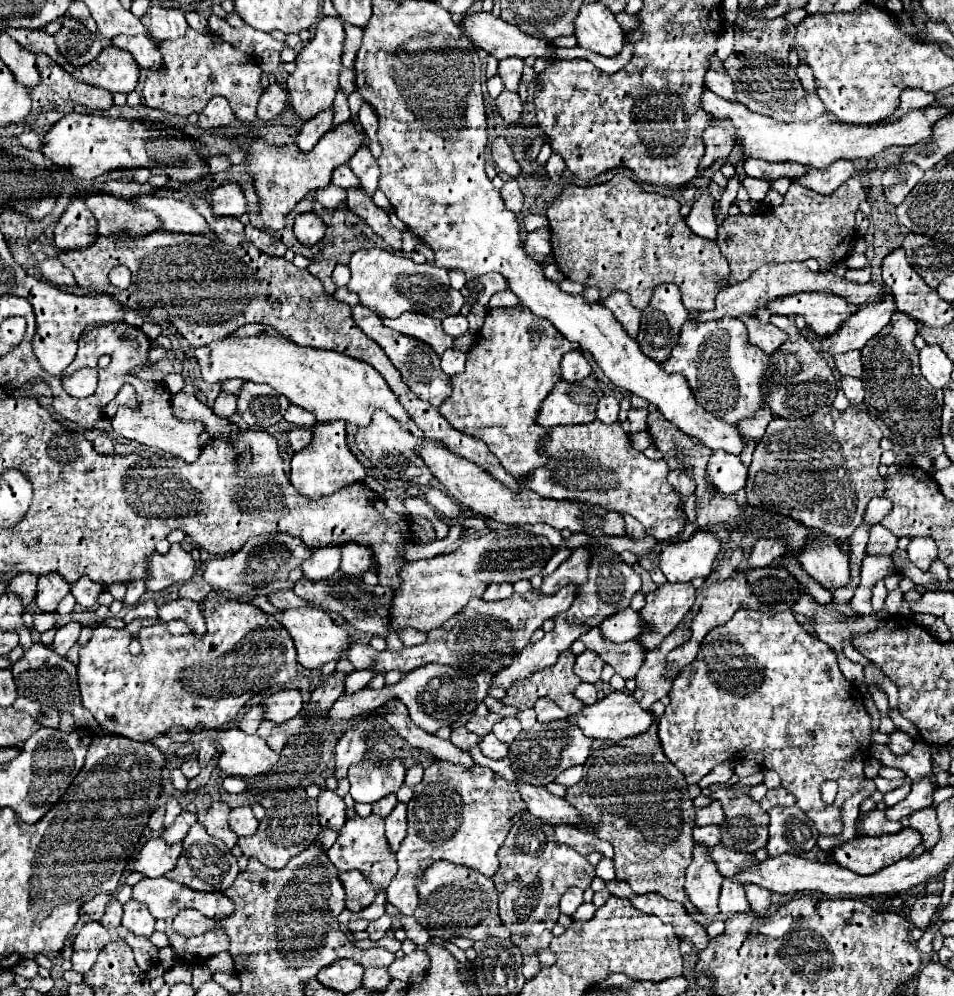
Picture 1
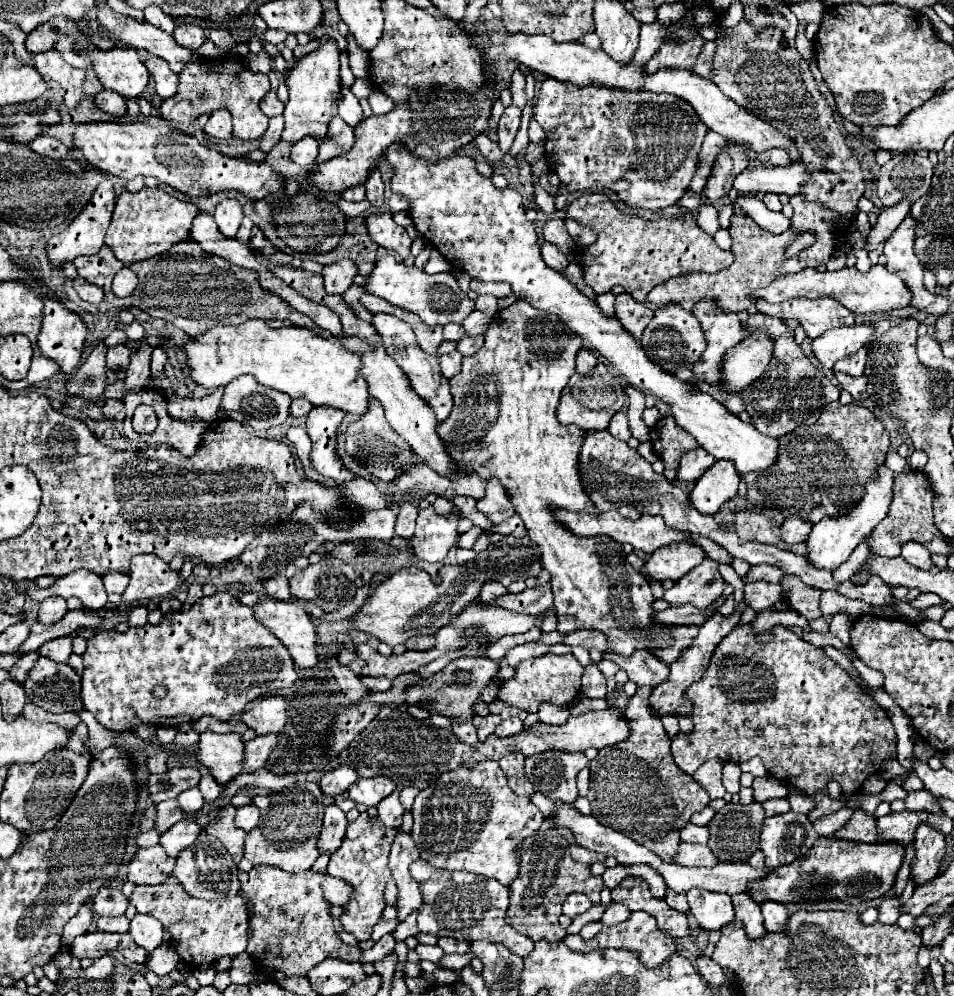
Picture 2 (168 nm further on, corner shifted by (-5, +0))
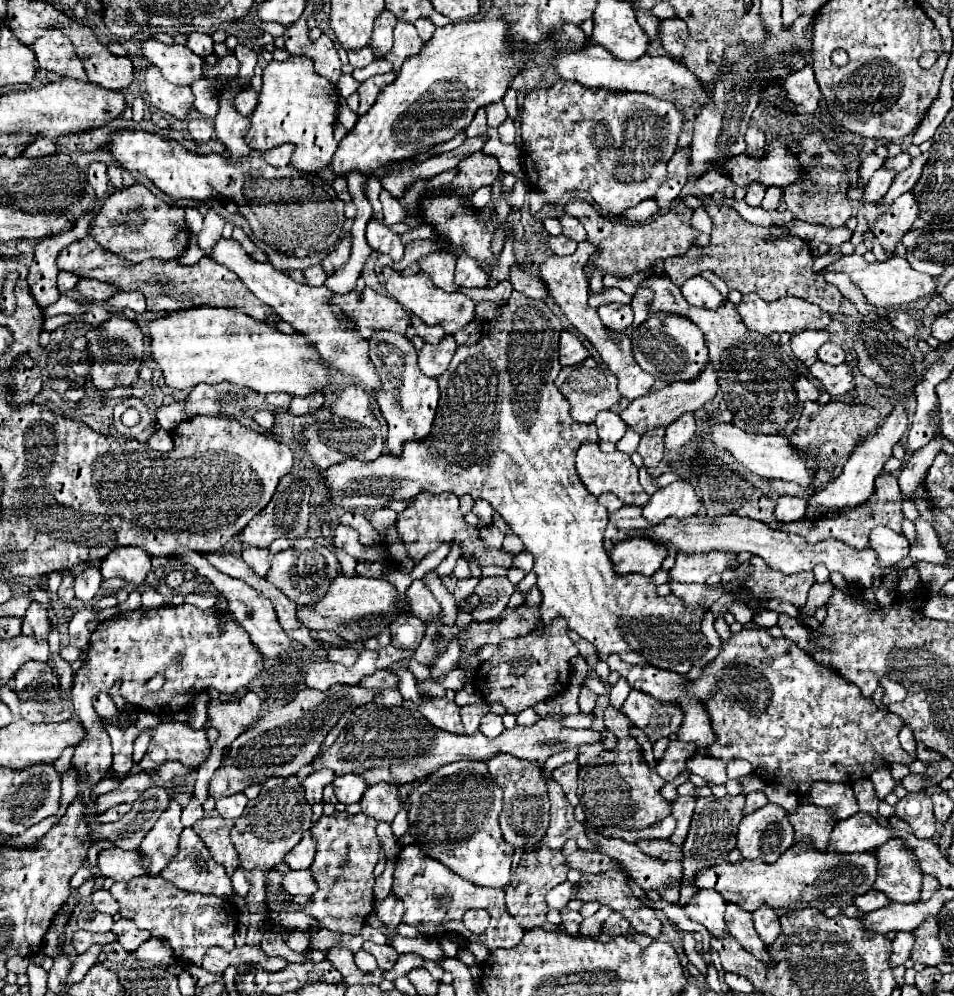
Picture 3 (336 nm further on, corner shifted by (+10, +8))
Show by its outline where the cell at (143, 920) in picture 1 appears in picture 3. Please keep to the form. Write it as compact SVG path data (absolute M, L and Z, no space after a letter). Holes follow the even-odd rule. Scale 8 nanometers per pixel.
M129 919L115 921L111 931L117 935L117 941L123 945L125 951L135 951L141 943L145 943L151 937L147 931L137 929L137 925L133 921L129 921Z

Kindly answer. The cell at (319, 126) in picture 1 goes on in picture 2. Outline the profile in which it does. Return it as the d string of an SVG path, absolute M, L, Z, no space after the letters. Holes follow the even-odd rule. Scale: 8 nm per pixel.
M306 135L304 139L300 139L298 143L292 145L292 161L296 161L302 167L312 165L318 157L318 145L320 145L320 141L316 137Z

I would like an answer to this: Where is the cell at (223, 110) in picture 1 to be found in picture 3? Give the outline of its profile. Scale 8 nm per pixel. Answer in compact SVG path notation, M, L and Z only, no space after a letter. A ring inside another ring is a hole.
M191 119L187 125L187 131L191 139L197 143L207 143L213 137L213 125L205 119Z

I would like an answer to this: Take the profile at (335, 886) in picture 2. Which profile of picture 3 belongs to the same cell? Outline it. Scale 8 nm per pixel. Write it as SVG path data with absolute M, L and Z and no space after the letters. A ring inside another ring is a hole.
M309 869L287 871L281 879L281 887L289 895L313 895L313 891L317 891L317 885L313 883Z

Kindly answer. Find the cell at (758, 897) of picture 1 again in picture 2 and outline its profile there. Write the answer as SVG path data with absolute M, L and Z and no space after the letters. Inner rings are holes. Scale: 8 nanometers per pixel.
M762 901L762 915L764 915L764 927L768 933L782 931L788 919L788 911L784 903L776 903L776 901Z

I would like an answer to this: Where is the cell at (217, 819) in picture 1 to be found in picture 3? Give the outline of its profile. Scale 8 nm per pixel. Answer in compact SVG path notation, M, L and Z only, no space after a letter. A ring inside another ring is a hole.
M205 817L193 825L195 833L203 839L205 847L209 849L211 857L227 869L229 877L241 865L239 855L237 855L233 843L229 839L231 827L233 827L233 821L223 819L223 817Z

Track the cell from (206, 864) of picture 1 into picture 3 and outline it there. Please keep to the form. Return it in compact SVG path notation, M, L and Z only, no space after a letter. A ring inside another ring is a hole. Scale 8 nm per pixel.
M191 827L183 829L177 859L173 859L173 863L169 863L169 867L165 867L161 877L175 883L183 891L207 893L207 895L217 895L217 897L229 897L233 893L233 885L231 885L231 879L225 873L225 867L217 865L211 859L209 851L205 851L205 843L201 841L201 837Z

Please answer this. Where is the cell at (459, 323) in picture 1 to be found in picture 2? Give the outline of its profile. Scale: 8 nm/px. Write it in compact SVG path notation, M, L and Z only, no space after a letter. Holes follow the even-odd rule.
M448 323L444 327L444 341L458 341L460 337L464 337L464 327L458 323Z

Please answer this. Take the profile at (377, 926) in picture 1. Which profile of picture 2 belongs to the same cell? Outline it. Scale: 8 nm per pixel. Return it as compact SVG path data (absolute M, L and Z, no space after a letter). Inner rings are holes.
M392 933L384 935L380 941L376 941L376 945L374 945L372 949L364 951L364 961L366 961L366 963L374 963L374 961L378 961L378 959L384 959L388 953L394 951L394 943L396 943L396 941L394 941Z

